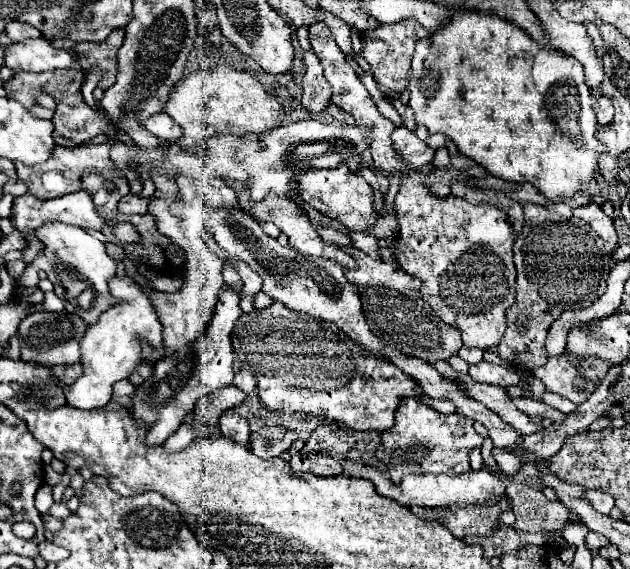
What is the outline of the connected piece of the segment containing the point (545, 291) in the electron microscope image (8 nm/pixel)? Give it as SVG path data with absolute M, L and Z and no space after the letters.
M524 204L524 228L518 234L514 242L514 264L518 270L518 280L516 280L516 300L506 312L506 322L508 328L498 344L498 354L502 360L508 360L512 366L518 370L530 370L534 366L542 366L548 360L546 348L544 348L544 338L550 328L550 324L560 318L562 312L566 310L578 310L592 306L596 298L606 288L610 264L604 266L604 244L602 238L580 218L564 218L560 214L548 212L544 206L530 206L526 210Z

